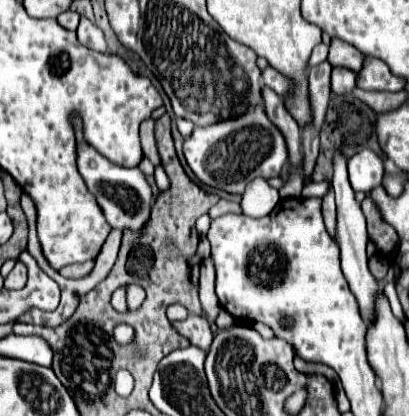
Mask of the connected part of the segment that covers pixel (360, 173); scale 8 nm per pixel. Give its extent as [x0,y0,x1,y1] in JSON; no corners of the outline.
[347,150,385,194]

